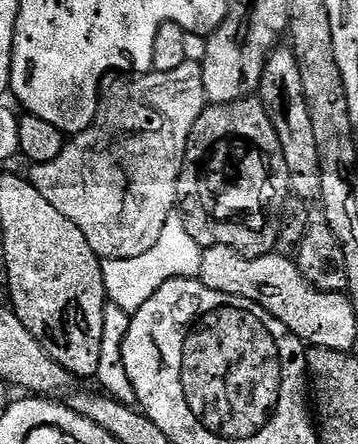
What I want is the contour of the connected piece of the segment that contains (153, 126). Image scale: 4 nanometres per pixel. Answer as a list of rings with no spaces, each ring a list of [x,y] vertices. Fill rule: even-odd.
[[[188,60],[185,64],[181,64],[181,68],[173,68],[173,72],[148,72],[142,76],[132,77],[132,79],[130,82],[129,77],[119,76],[119,88],[117,88],[117,76],[112,77],[106,83],[109,88],[109,106],[99,106],[93,124],[74,135],[64,145],[61,156],[57,156],[57,160],[49,160],[45,164],[34,164],[29,171],[31,183],[37,188],[37,192],[41,192],[41,196],[45,196],[45,200],[49,200],[49,204],[53,204],[53,208],[57,208],[57,212],[61,212],[63,216],[69,216],[69,220],[73,220],[73,224],[77,224],[77,228],[81,228],[85,240],[89,240],[89,248],[93,248],[93,252],[100,260],[141,256],[141,252],[149,252],[149,248],[153,248],[153,244],[157,244],[161,231],[165,229],[165,220],[169,220],[169,216],[176,213],[177,210],[179,177],[185,160],[187,141],[193,132],[193,124],[197,124],[197,120],[209,105],[205,96],[203,67],[198,61]],[[117,94],[119,94],[119,106],[113,102]]]

